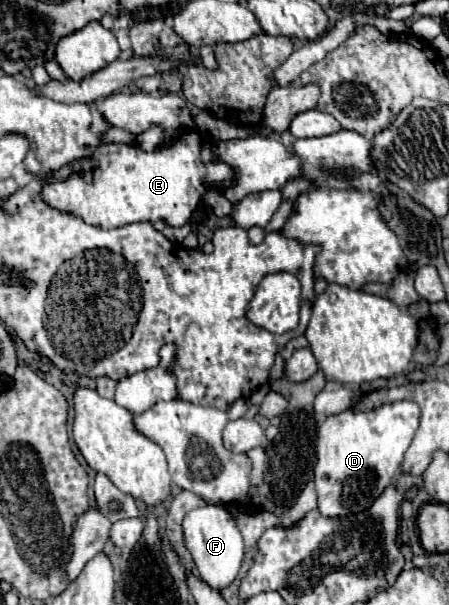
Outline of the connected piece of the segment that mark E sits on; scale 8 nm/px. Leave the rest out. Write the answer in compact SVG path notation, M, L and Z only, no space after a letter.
M185 132L177 142L169 146L161 146L153 152L141 150L137 144L101 144L93 158L99 162L95 170L89 174L75 174L69 180L53 182L43 186L43 198L49 206L59 208L63 212L73 212L81 216L87 224L101 226L101 228L119 228L133 222L157 222L165 220L169 226L185 226L191 214L201 206L201 198L205 194L205 186L215 186L225 190L233 184L235 172L225 164L219 162L213 154L213 146L205 140L199 140L197 132Z

